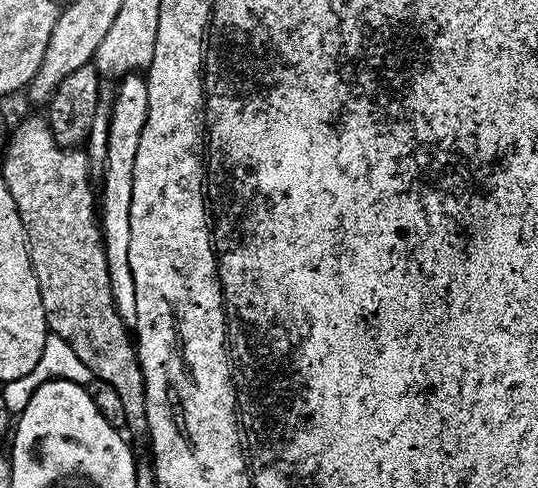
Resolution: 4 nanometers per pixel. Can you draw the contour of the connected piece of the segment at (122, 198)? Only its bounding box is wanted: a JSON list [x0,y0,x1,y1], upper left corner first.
[101,75,148,329]

